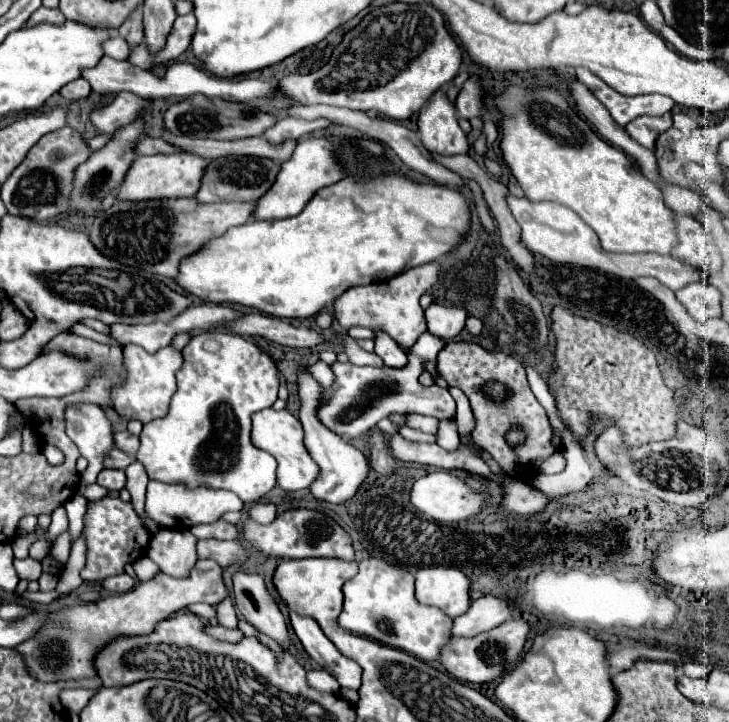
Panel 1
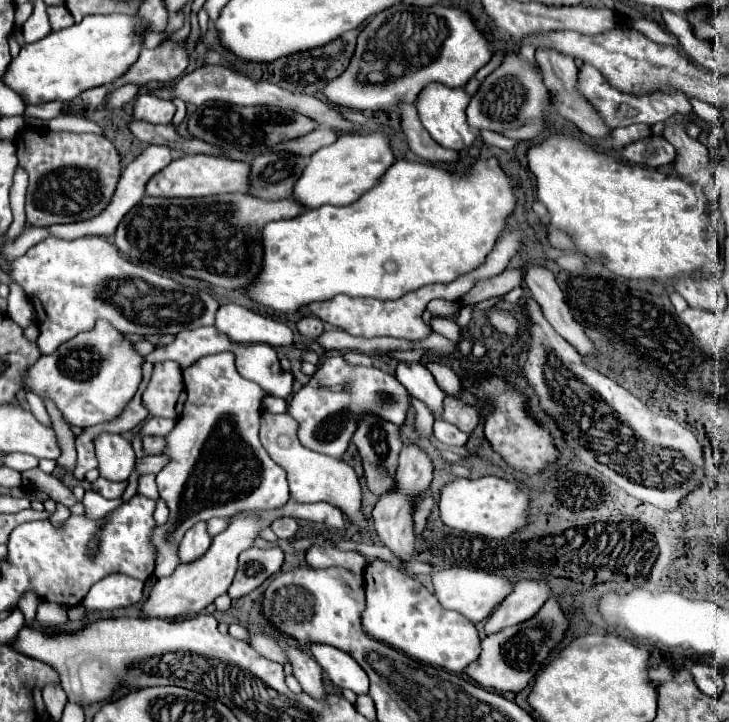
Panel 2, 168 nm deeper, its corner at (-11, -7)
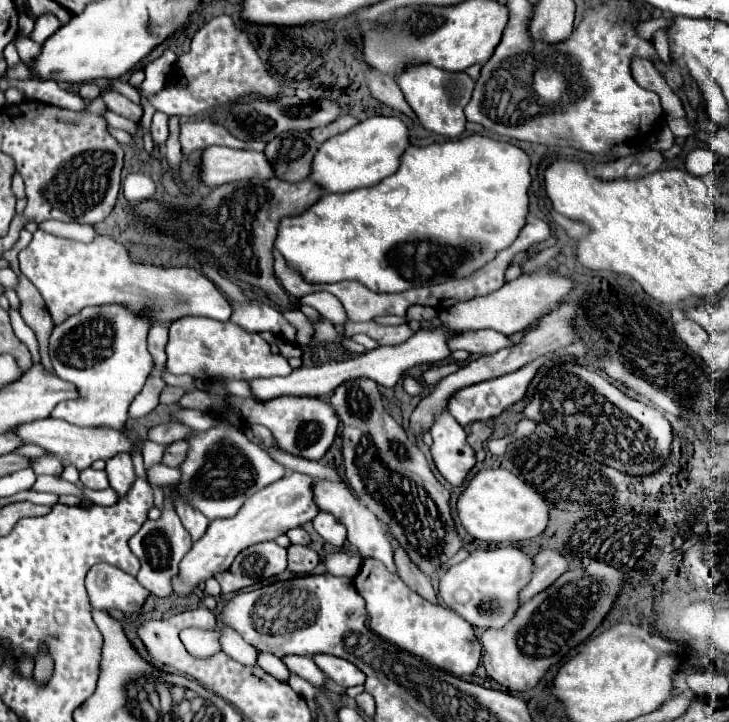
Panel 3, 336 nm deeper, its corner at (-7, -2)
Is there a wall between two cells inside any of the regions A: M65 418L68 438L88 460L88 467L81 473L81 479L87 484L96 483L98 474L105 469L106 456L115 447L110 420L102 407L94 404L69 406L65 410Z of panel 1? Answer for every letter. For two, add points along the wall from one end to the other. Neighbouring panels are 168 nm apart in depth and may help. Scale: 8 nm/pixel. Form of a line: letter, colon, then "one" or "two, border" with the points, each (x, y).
A: one

